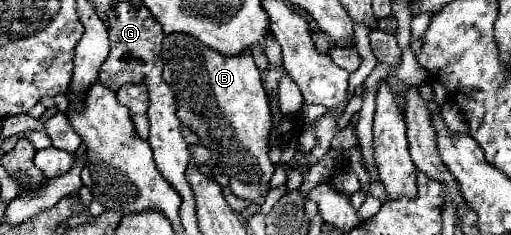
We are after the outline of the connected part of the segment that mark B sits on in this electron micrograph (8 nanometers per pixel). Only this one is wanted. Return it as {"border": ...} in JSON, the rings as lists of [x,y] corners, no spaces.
{"border":[[[172,33],[164,37],[162,59],[164,81],[174,91],[178,119],[188,123],[202,145],[212,151],[218,169],[230,179],[232,193],[262,205],[274,173],[274,163],[268,159],[272,115],[252,55],[242,53],[228,57],[206,47],[192,35]]]}

